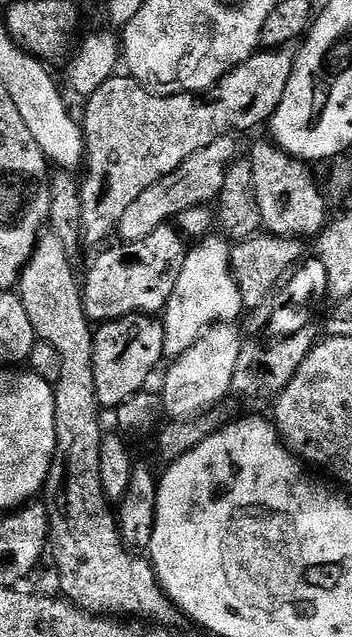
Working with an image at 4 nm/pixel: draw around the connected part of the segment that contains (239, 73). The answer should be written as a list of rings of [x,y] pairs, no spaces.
[[[289,47],[276,48],[273,50],[259,50],[254,55],[249,56],[244,62],[240,62],[240,66],[236,66],[228,74],[224,74],[224,78],[220,78],[220,82],[214,85],[208,92],[195,94],[192,92],[178,92],[174,96],[159,94],[151,89],[143,88],[133,76],[129,74],[115,74],[110,77],[108,82],[104,82],[104,86],[100,86],[100,90],[96,90],[96,94],[92,94],[85,101],[86,117],[81,117],[82,135],[86,138],[86,155],[84,157],[84,173],[86,177],[80,180],[80,195],[82,197],[82,231],[81,239],[86,240],[90,244],[105,245],[111,235],[115,235],[120,218],[124,218],[128,206],[132,206],[132,202],[136,202],[136,198],[140,198],[140,194],[144,194],[144,190],[148,190],[148,186],[152,186],[156,182],[160,182],[160,178],[164,178],[168,174],[172,174],[186,161],[192,158],[192,154],[196,154],[196,150],[204,150],[204,146],[212,146],[212,142],[216,142],[216,138],[224,138],[231,134],[239,134],[238,132],[250,132],[253,128],[265,125],[276,114],[276,110],[282,105],[284,98],[284,90],[288,90],[288,82],[292,78],[292,70],[294,69],[295,53]]]

